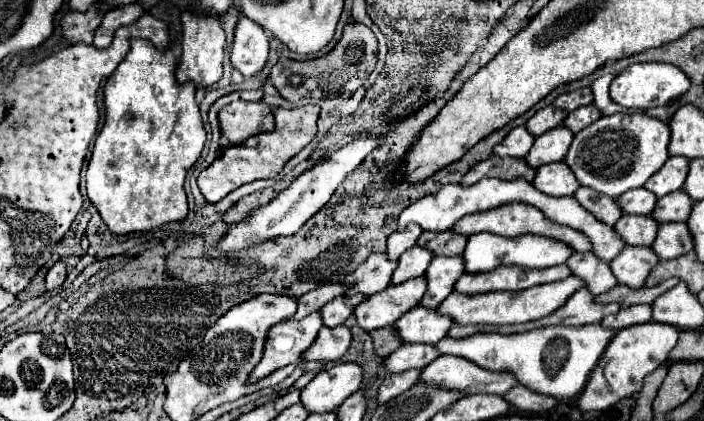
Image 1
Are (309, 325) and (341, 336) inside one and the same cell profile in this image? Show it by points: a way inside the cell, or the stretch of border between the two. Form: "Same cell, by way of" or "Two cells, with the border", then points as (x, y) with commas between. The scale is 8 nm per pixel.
Two cells, with the border (301, 361), (302, 356), (308, 351), (308, 348), (311, 348), (312, 344), (315, 343), (316, 338), (319, 336), (319, 331), (325, 325)

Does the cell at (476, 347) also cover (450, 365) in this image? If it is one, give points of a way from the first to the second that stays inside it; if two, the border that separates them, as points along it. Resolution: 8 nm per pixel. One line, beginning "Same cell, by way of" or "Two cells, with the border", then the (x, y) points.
Two cells, with the border (441, 355), (461, 356), (466, 360), (471, 360), (474, 364), (479, 364), (482, 368), (488, 368), (488, 370), (512, 372), (519, 383)

